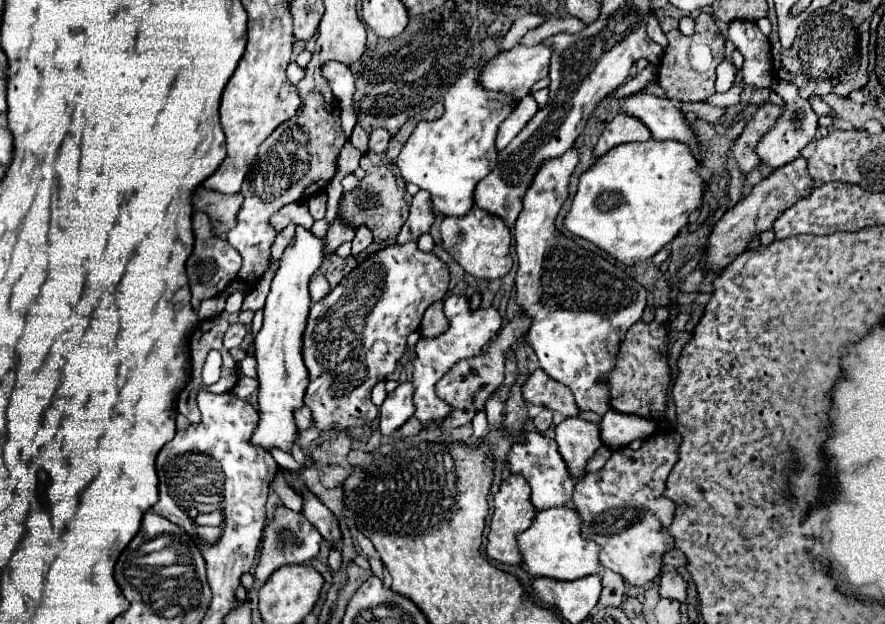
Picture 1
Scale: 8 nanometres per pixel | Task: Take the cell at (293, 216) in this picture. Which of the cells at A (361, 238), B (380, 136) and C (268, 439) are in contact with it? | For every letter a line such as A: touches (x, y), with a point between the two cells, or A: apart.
A: apart
B: apart
C: touches (303, 226)

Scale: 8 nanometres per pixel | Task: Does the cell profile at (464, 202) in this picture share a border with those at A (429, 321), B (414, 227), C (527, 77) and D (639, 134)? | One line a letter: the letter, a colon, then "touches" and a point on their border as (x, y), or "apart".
A: apart
B: touches (429, 202)
C: touches (492, 90)
D: apart

